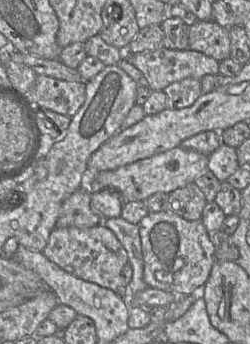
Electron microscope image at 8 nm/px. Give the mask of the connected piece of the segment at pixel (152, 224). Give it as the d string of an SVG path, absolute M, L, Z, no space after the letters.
M160 211L149 213L138 225L144 259L143 278L148 287L177 296L191 295L197 288L204 287L216 259L212 237L202 219L187 221Z

